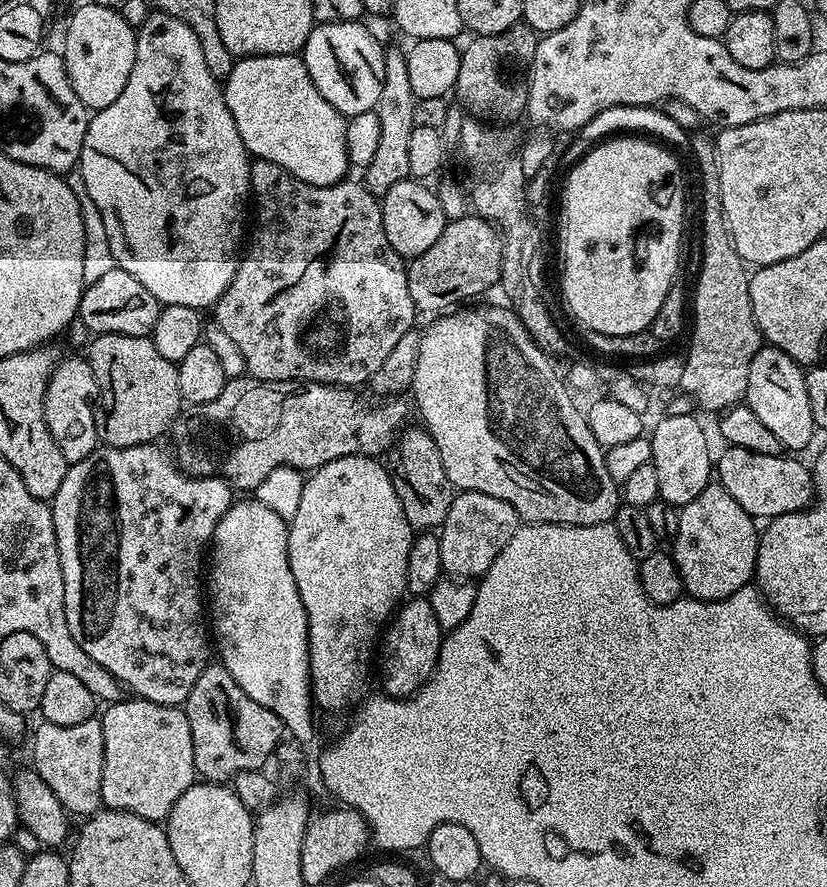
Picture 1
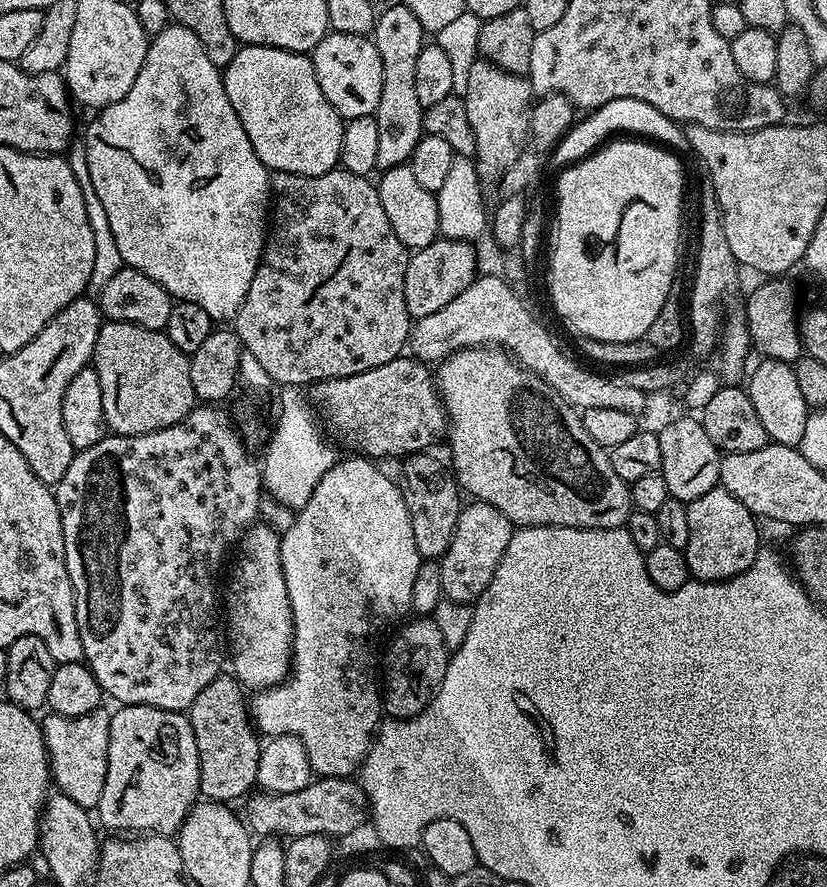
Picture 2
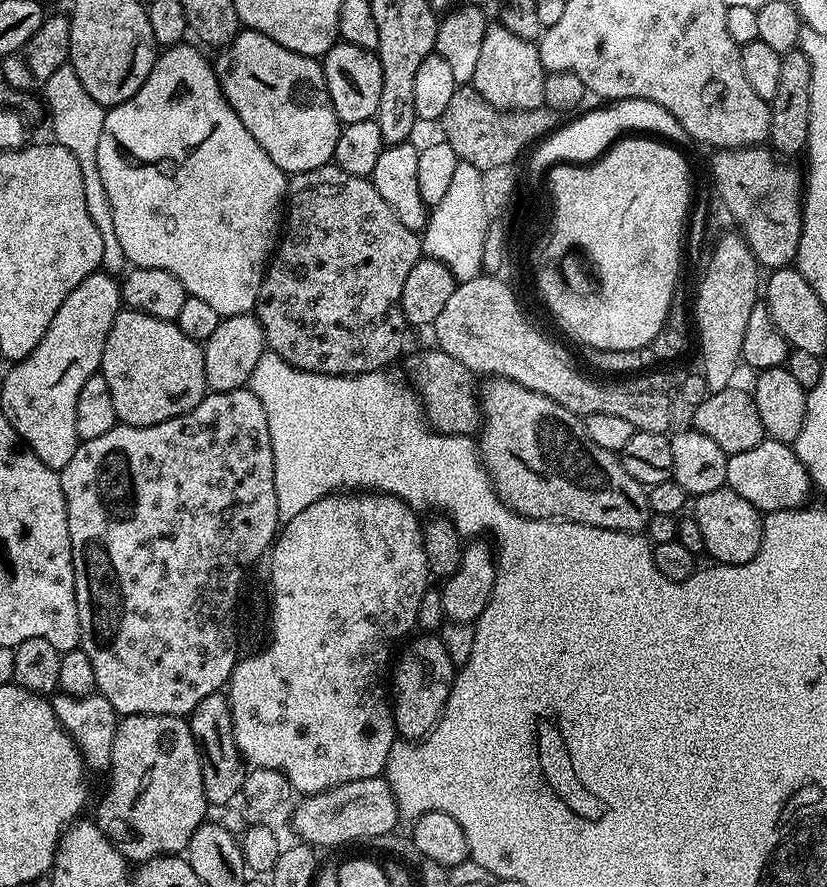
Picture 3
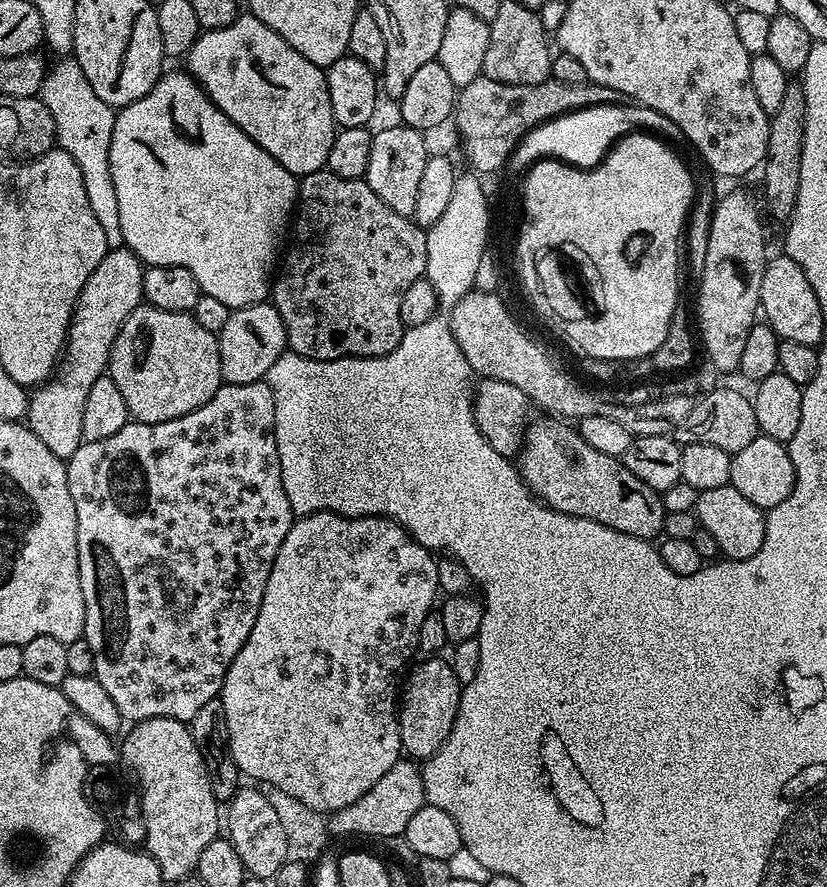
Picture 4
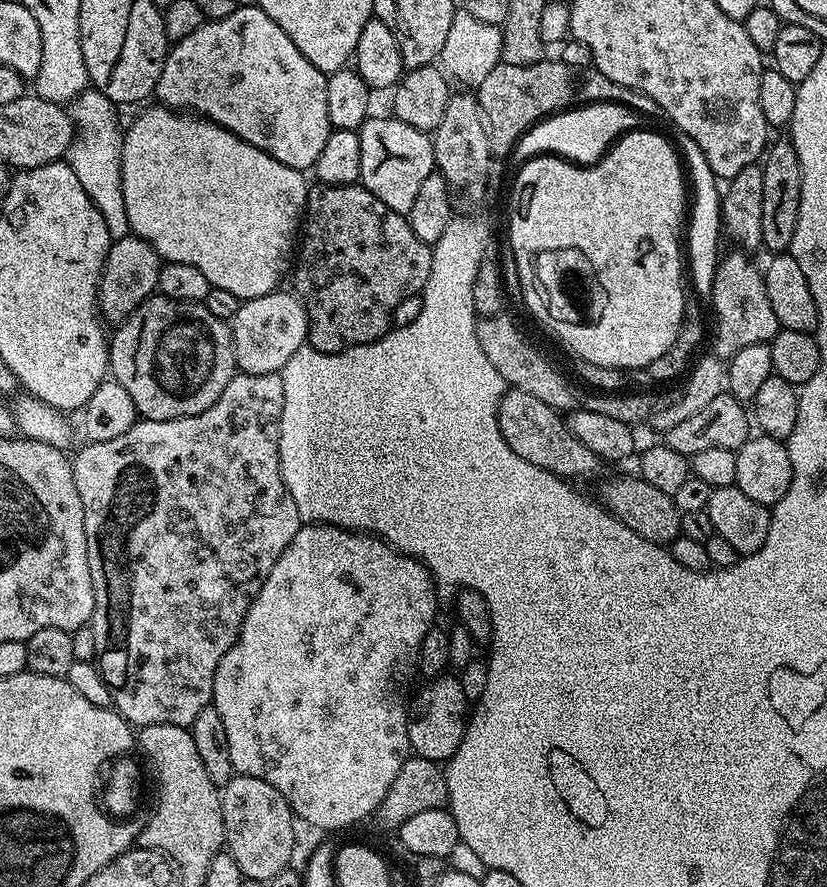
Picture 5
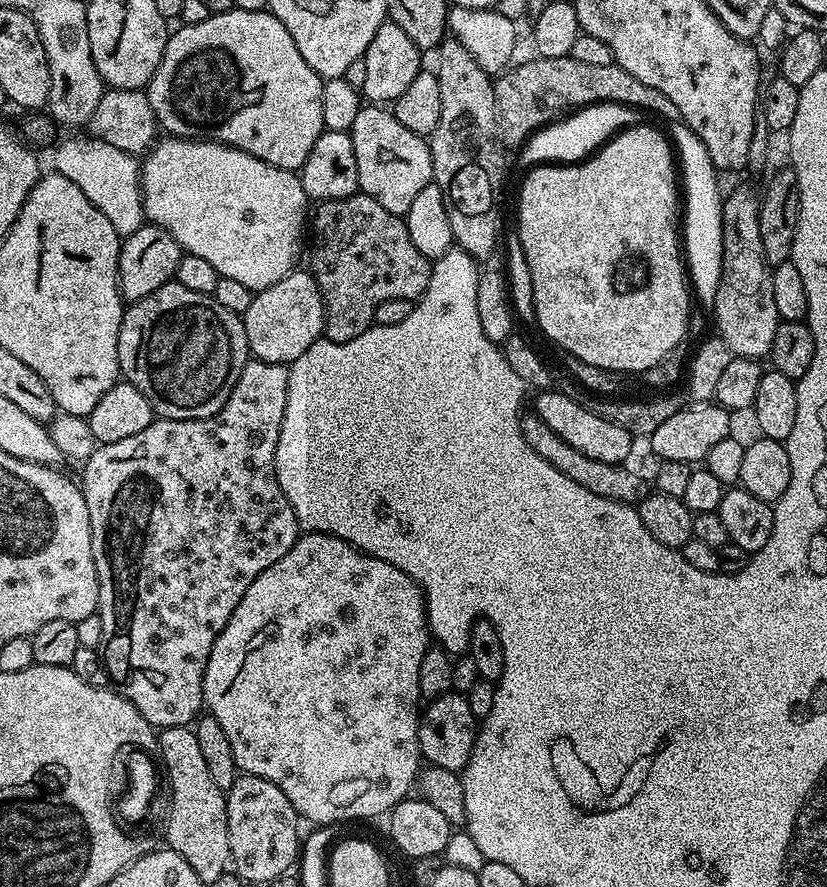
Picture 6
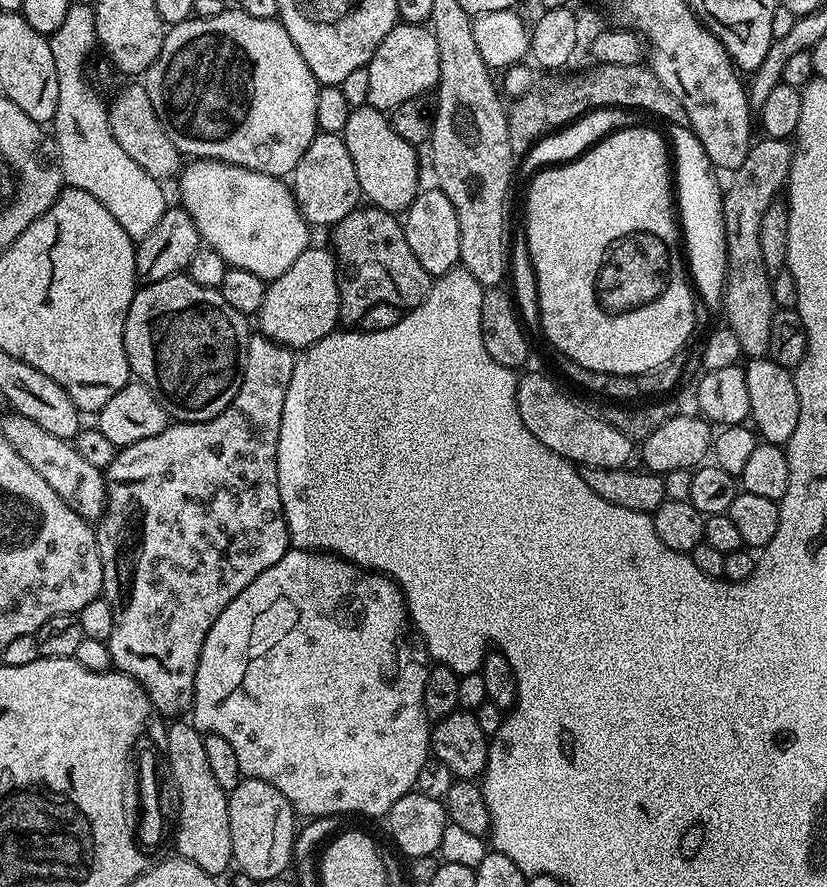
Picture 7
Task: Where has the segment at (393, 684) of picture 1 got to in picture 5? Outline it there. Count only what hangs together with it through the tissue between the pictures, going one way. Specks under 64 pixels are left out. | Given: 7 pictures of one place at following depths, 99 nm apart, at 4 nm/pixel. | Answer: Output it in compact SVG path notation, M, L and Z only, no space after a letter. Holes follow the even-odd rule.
M455 675L433 676L408 705L408 737L412 752L427 760L446 762L456 753L464 737L464 725L470 712L470 701Z

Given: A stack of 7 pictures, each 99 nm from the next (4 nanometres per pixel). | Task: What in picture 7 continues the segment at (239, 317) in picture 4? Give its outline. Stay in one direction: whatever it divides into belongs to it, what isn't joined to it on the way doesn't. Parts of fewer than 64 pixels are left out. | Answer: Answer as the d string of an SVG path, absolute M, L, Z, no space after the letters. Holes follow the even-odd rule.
M310 246L294 266L268 284L258 313L259 331L293 350L303 350L337 331L341 323L336 258L327 247Z

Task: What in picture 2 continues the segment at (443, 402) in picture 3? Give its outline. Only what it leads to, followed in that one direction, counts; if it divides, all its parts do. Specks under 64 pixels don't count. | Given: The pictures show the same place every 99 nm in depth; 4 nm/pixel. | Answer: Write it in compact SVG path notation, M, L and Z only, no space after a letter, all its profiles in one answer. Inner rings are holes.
M401 354L362 374L319 381L314 391L319 415L325 416L337 438L352 448L348 450L365 458L424 454L447 437L448 412L436 391L433 369L411 355Z

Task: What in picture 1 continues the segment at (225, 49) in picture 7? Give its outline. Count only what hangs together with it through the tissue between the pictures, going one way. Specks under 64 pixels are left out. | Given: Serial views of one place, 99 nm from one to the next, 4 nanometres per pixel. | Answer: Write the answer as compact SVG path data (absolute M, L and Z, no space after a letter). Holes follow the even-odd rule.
M299 55L237 59L222 87L234 126L255 159L274 162L314 186L337 184L349 175L347 119L318 94L318 86L314 86Z

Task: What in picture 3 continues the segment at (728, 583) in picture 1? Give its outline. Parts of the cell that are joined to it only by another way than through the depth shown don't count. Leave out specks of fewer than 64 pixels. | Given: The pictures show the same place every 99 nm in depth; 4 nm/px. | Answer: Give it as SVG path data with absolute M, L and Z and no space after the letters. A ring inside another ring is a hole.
M725 486L718 490L710 490L710 494L695 497L694 508L695 504L694 519L702 530L704 552L712 555L711 559L715 563L745 564L758 554L764 533L764 521L761 513L757 512L754 506L750 506L746 498Z

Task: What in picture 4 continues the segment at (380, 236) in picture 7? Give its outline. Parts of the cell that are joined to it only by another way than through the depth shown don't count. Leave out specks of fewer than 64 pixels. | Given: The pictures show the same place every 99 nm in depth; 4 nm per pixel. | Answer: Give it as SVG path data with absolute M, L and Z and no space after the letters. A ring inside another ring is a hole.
M327 170L311 172L298 180L298 203L294 208L294 236L296 241L292 245L287 245L286 251L282 256L282 263L275 273L274 279L270 284L270 303L276 307L282 322L286 326L286 338L288 348L297 352L299 356L305 356L311 360L337 360L343 356L381 356L390 354L394 346L405 334L405 326L402 322L402 297L413 282L418 282L426 273L426 238L427 231L421 228L415 220L398 214L398 210L390 210L374 190L370 190L367 179L361 178L351 180L342 178L338 174Z

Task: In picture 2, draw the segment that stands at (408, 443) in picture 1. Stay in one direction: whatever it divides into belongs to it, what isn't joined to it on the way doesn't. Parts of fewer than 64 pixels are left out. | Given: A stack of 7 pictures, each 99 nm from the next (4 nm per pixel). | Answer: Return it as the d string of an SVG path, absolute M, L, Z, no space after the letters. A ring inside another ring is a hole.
M432 454L409 455L403 461L403 464L405 481L403 480L402 491L406 502L406 510L410 514L410 526L414 530L414 542L418 542L418 554L421 561L439 561L440 557L445 556L448 552L450 542L454 538L454 528L458 526L458 514L462 507L462 499L460 500L462 489L456 483L453 473L446 467L445 461L443 464L442 461L435 460Z

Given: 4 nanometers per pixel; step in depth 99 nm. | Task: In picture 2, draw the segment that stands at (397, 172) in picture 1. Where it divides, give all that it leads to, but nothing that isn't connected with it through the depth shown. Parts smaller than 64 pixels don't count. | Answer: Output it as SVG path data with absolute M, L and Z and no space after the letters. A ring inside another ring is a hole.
M396 2L388 9L381 11L376 18L374 29L374 43L378 50L378 58L382 58L382 98L378 98L375 110L378 122L378 162L377 169L387 170L407 165L414 154L414 146L418 146L420 137L425 135L424 110L422 102L418 102L418 54L424 49L426 33L422 22L410 14L410 10L403 2Z

